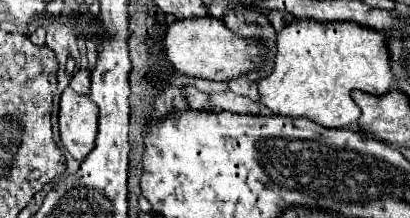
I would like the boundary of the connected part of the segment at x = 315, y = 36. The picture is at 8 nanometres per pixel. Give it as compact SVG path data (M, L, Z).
M294 19L282 31L276 33L276 59L274 71L256 81L256 89L260 95L260 103L268 107L274 115L290 115L290 117L308 117L324 127L350 127L358 121L360 109L350 97L352 89L362 89L370 95L386 93L394 79L390 75L386 55L386 43L382 43L382 35L374 29L362 27L354 21L314 21L314 19Z

